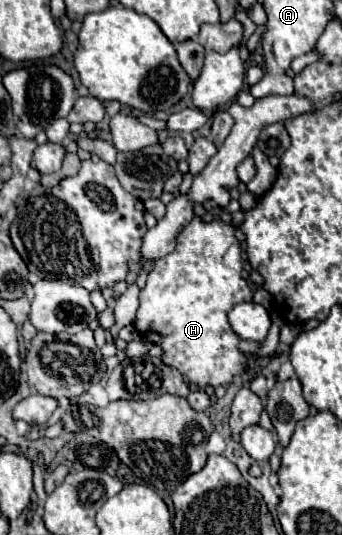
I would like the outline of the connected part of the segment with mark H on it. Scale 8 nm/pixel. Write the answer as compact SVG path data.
M193 216L193 220L177 236L175 250L157 260L153 272L147 276L147 286L139 296L141 306L137 310L135 328L145 340L163 348L163 362L177 368L185 382L193 382L201 388L227 386L233 376L239 376L247 368L247 356L237 348L239 336L227 322L227 314L235 304L249 302L253 298L251 288L241 278L241 268L241 246L235 238L235 228L223 220L203 222L199 216Z

